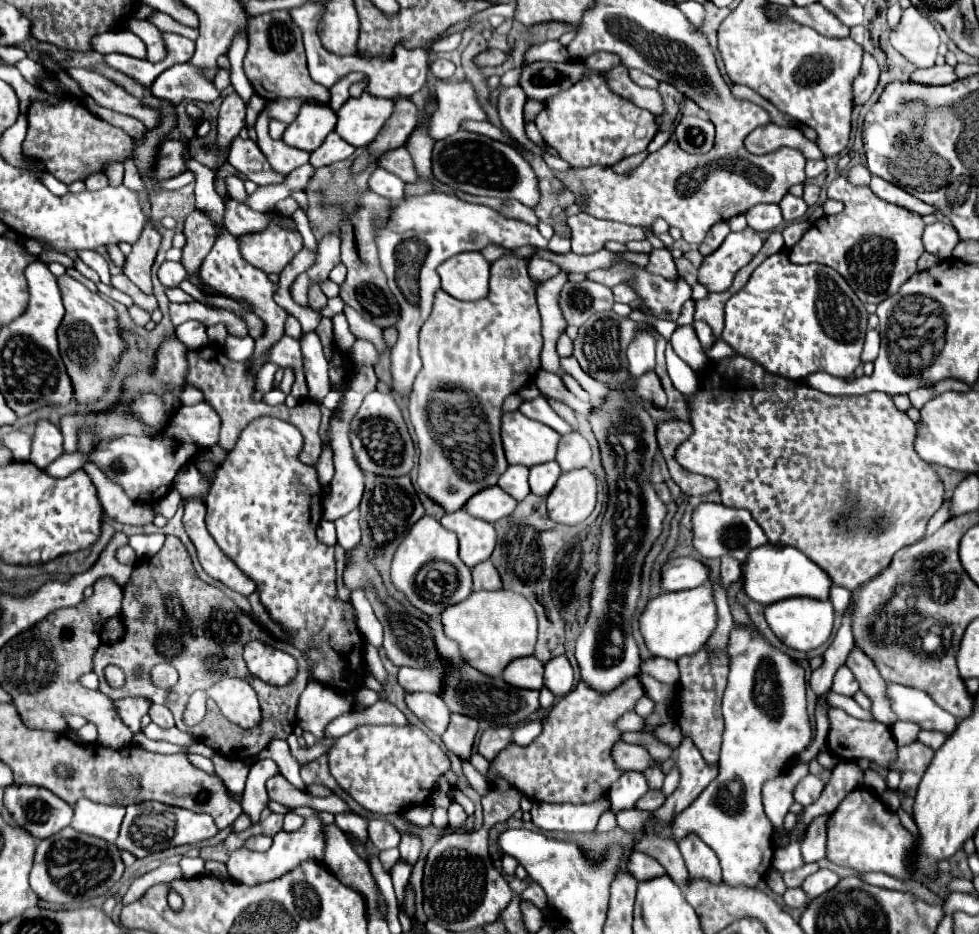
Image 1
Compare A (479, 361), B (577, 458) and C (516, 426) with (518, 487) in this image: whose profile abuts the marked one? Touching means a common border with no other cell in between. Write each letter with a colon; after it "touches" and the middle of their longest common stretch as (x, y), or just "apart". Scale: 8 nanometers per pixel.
A: touches (501, 475)
B: apart
C: touches (520, 464)

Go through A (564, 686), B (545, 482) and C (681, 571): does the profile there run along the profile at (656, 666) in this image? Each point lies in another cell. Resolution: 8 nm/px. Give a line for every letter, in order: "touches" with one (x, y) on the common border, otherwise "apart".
A: apart
B: apart
C: apart

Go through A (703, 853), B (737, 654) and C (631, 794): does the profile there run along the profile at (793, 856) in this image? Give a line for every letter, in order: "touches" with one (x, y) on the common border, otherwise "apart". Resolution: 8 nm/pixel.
A: apart
B: touches (772, 857)
C: apart

